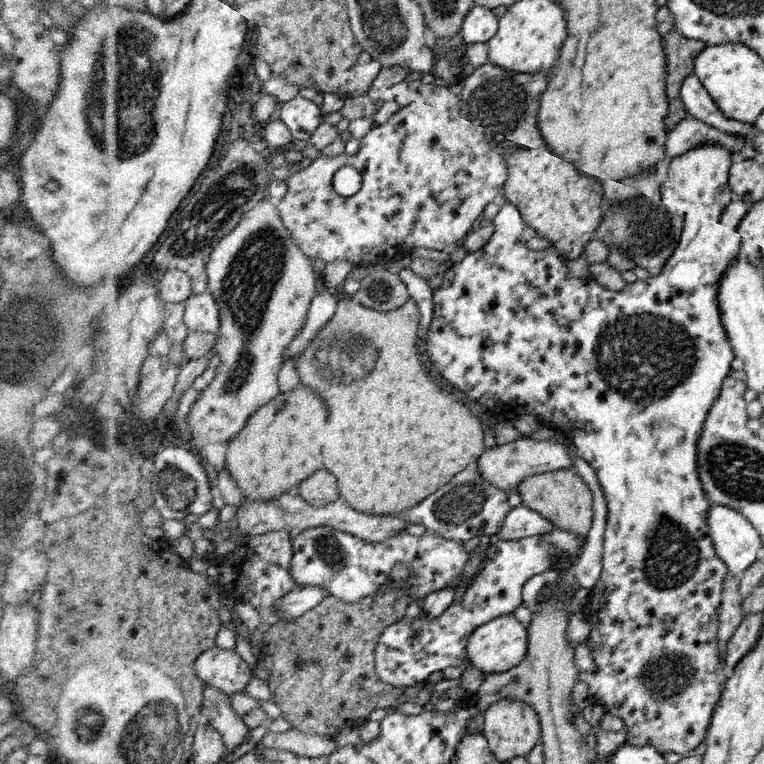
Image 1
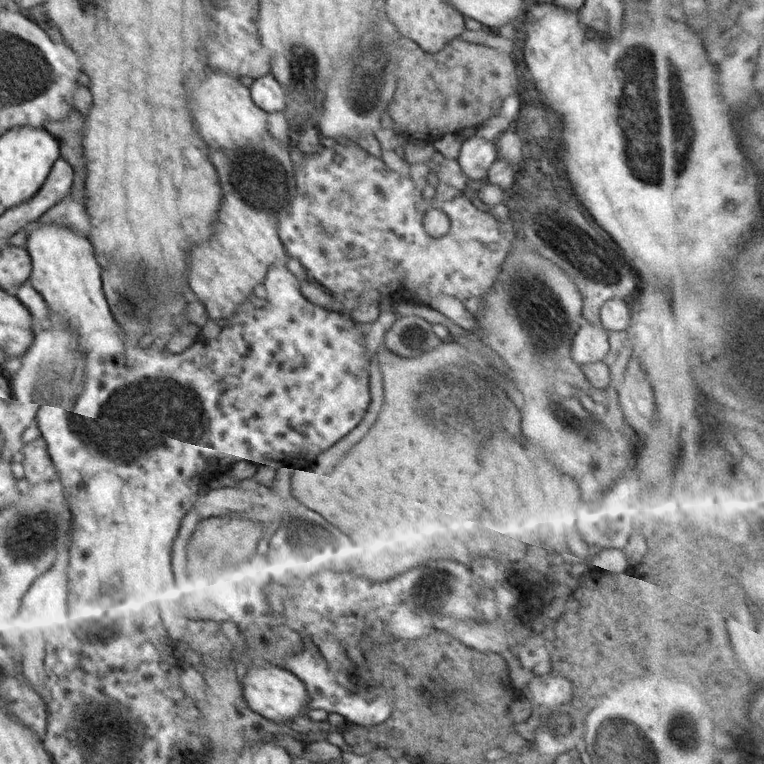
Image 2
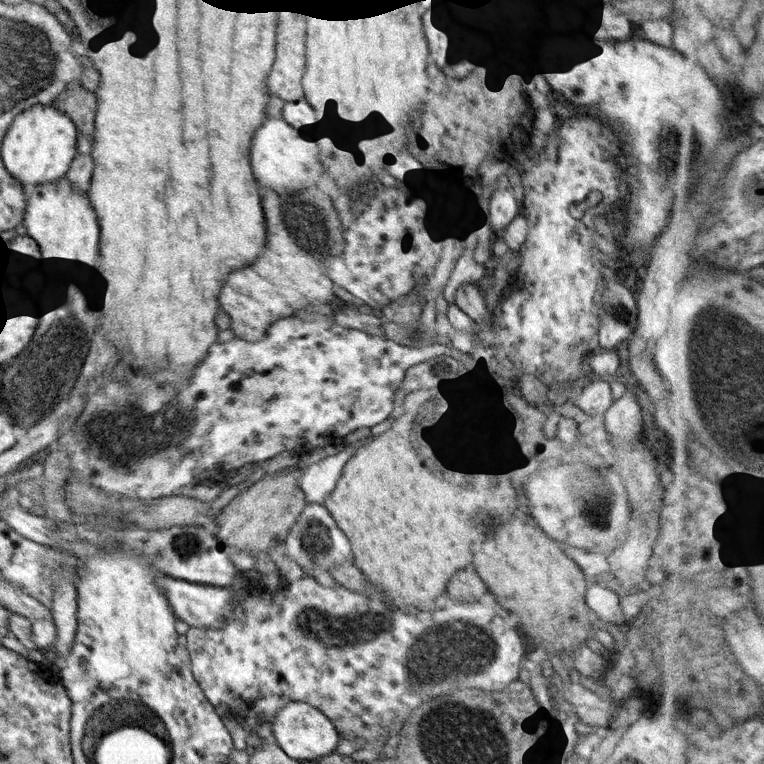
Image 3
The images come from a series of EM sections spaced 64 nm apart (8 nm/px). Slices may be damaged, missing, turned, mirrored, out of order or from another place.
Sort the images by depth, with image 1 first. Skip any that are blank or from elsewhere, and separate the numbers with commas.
1, 2, 3

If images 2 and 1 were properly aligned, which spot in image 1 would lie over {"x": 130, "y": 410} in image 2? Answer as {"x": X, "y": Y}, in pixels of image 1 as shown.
{"x": 666, "y": 345}

